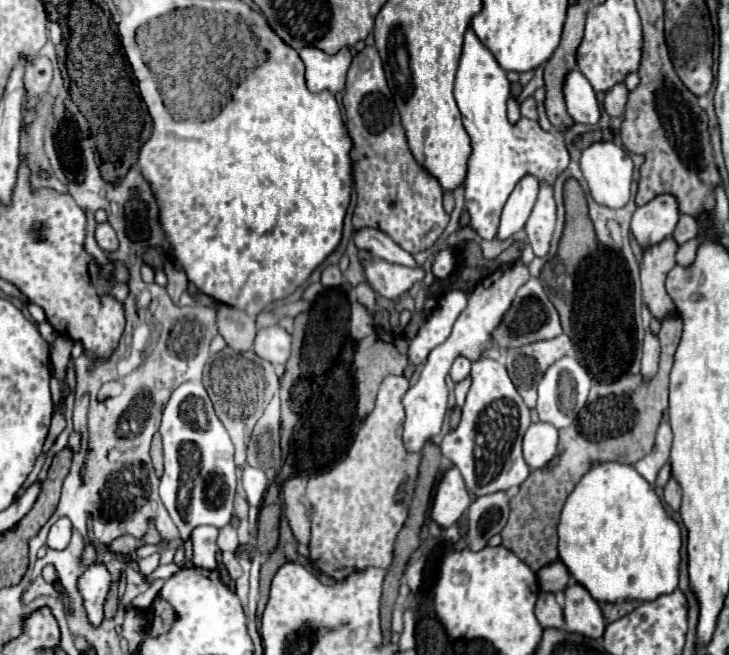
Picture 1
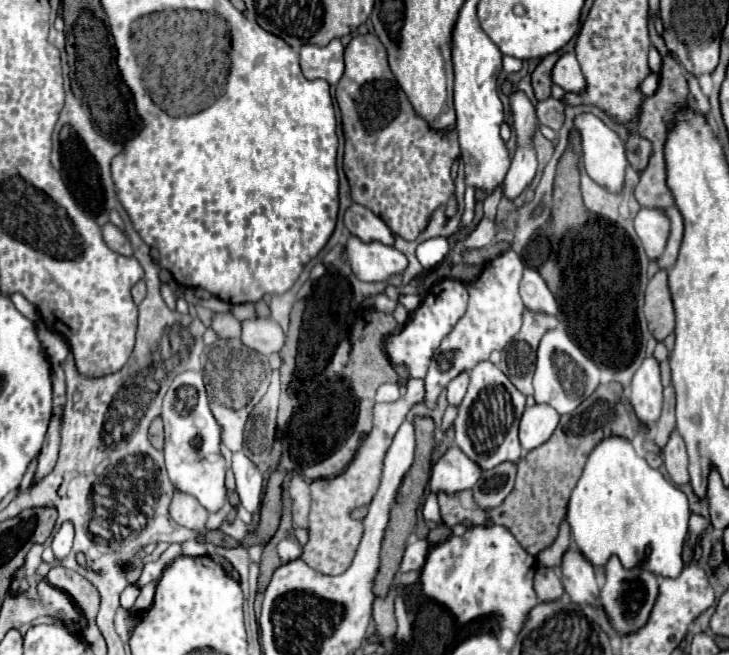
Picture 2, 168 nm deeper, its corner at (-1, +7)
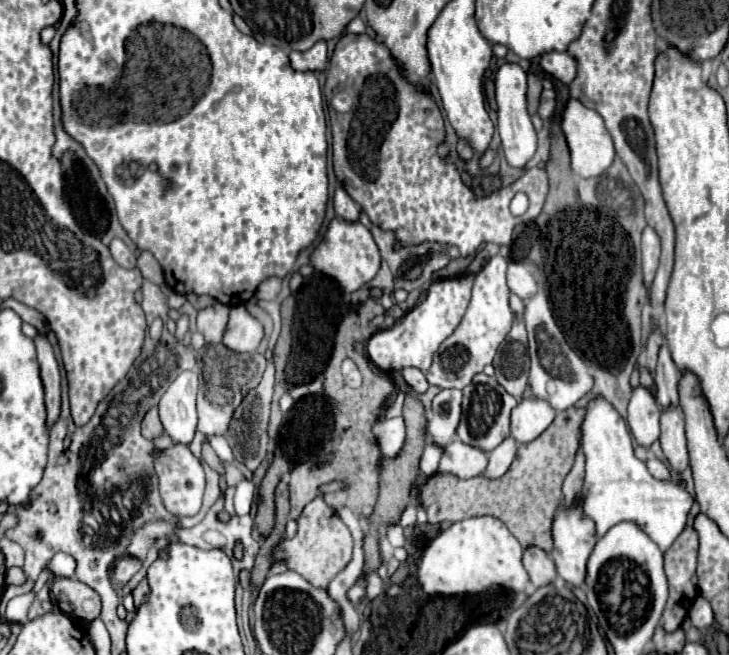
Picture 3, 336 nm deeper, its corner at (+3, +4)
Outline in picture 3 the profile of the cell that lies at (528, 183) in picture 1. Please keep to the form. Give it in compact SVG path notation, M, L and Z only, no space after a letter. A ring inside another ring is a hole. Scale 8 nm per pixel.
M505 63L497 69L495 73L495 99L497 99L497 129L501 135L501 145L503 145L503 153L509 161L511 167L523 169L525 163L533 157L535 149L537 149L537 133L531 125L529 113L527 113L527 73L521 65L517 63Z

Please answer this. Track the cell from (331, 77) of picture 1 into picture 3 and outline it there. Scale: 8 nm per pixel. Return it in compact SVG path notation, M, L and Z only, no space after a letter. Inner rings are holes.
M325 41L315 43L307 51L291 51L289 59L291 59L291 67L295 71L323 71L329 67Z

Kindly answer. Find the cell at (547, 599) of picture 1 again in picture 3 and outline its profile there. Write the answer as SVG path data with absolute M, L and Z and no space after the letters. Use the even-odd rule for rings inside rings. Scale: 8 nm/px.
M529 545L523 549L523 565L529 573L529 579L535 587L543 587L547 583L553 583L555 577L555 563L551 555L535 545Z

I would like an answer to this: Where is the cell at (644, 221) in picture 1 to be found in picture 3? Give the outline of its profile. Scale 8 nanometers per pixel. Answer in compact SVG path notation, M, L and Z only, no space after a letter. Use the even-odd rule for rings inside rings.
M645 227L641 247L643 247L643 283L645 283L645 287L649 287L653 283L657 263L659 263L659 253L661 253L659 235L655 235L655 231L651 227Z

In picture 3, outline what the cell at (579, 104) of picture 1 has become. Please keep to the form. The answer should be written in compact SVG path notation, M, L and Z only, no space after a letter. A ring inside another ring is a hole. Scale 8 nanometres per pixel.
M549 51L541 57L541 67L545 73L549 73L561 83L569 85L575 79L575 59L569 53Z

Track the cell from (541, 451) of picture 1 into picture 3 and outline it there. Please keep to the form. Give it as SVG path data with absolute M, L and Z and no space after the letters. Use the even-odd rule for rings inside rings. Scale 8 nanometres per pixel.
M521 399L511 411L511 435L517 443L529 443L539 437L553 419L555 411L545 399Z

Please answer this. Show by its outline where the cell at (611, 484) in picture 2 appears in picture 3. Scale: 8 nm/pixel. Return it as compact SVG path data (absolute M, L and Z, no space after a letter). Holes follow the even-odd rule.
M597 395L585 407L585 411L581 443L587 457L587 473L579 507L583 507L583 513L595 521L597 537L603 537L613 525L621 521L633 521L639 523L647 535L651 535L661 551L667 551L667 547L671 547L671 543L685 529L693 497L683 487L657 481L647 471L645 463L633 455L633 439L625 419L605 397Z

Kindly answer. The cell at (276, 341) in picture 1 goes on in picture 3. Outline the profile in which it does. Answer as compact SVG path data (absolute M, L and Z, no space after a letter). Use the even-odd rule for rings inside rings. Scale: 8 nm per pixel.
M245 305L231 307L229 323L223 333L223 345L237 353L255 351L263 339L261 323L245 309Z

